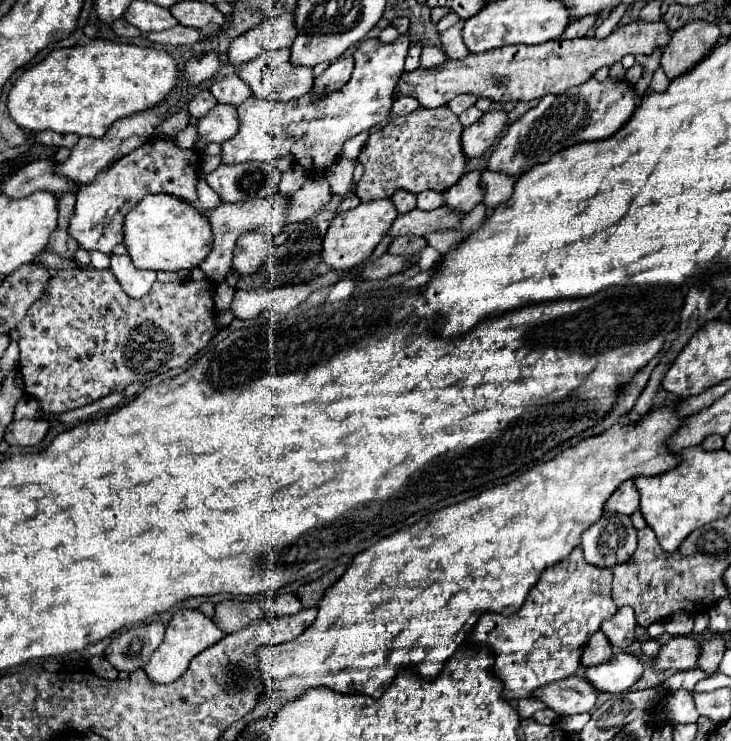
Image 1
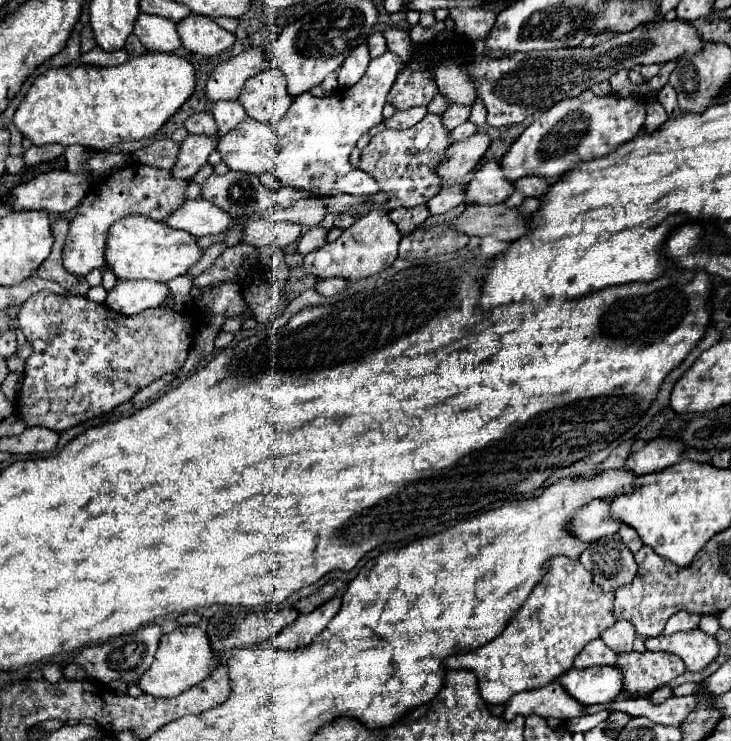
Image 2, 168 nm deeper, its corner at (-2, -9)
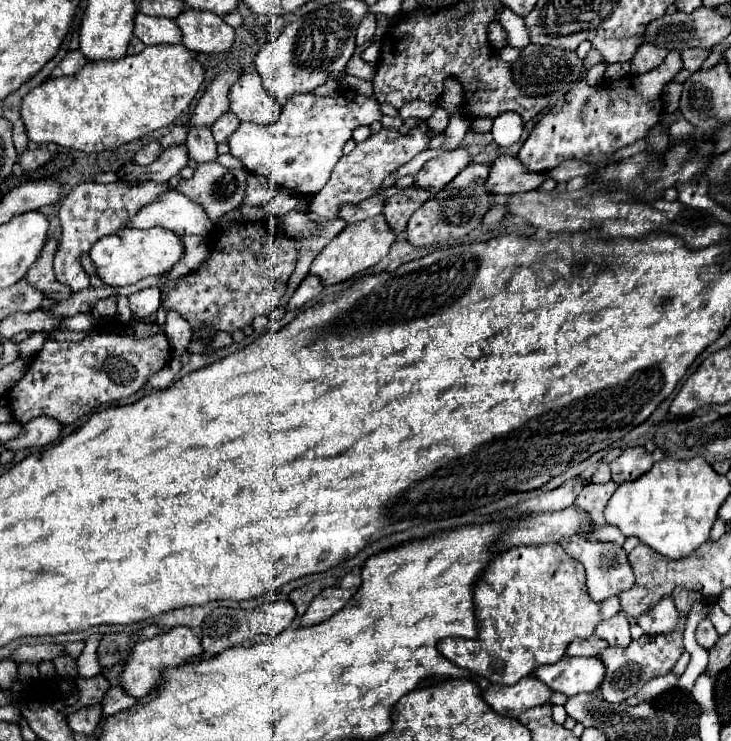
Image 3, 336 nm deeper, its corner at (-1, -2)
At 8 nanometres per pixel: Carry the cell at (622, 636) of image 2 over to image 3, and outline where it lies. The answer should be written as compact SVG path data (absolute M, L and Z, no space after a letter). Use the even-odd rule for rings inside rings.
M617 613L615 617L611 617L599 625L595 629L595 635L605 639L611 647L627 647L631 643L629 619L623 613Z

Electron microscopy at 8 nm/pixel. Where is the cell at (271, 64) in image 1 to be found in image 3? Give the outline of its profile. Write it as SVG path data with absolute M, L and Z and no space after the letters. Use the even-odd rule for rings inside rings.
M247 71L231 87L231 93L229 93L229 111L235 113L239 121L251 121L251 123L259 123L259 125L271 125L271 123L275 123L275 119L279 119L281 105L263 87L263 81L259 79L259 73L257 71Z

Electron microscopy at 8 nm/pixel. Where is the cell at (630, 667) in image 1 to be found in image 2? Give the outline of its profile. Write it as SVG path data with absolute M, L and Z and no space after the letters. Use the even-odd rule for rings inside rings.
M616 666L572 668L560 676L560 684L572 698L586 706L606 704L616 700L622 692L622 674Z

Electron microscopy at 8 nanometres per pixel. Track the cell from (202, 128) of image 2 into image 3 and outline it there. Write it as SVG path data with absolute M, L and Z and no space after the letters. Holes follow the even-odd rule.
M189 127L185 145L187 145L189 157L195 159L197 163L217 159L217 143L215 143L209 127Z

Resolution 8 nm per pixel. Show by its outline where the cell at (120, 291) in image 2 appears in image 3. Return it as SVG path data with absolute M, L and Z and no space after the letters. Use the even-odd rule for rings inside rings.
M149 287L149 289L129 295L129 307L131 307L133 317L141 321L153 315L159 309L159 299L161 299L161 291L157 287Z

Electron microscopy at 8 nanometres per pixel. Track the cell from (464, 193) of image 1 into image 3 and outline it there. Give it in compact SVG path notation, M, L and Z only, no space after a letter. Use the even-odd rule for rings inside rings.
M503 155L491 163L491 175L485 185L495 195L513 195L523 191L535 191L545 179L545 173L523 169L523 163L519 163L517 157Z

